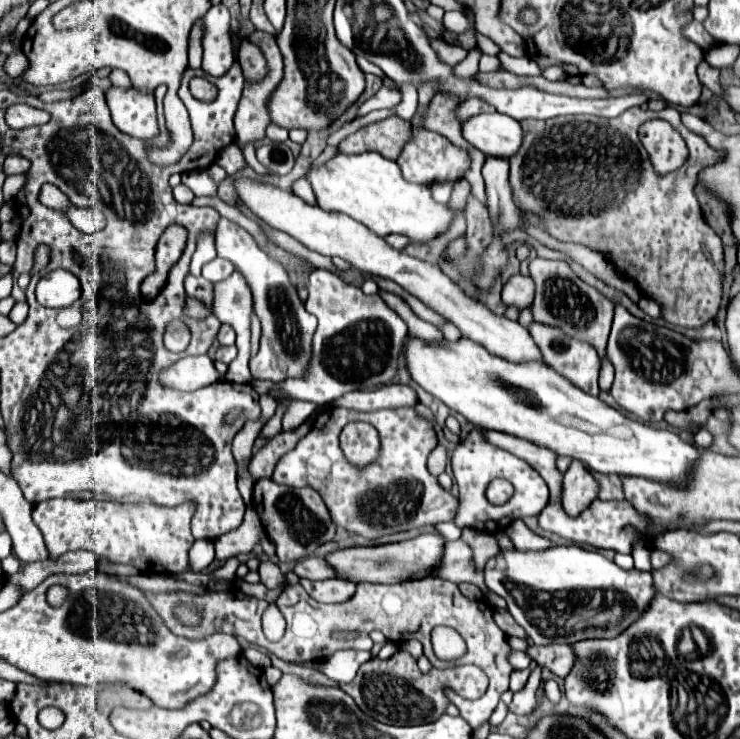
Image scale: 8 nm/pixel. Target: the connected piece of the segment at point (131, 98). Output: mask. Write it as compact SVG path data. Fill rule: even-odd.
M133 85L129 89L109 87L105 91L107 105L111 109L115 125L131 133L133 137L149 139L157 135L157 117L155 117L155 95L143 93Z

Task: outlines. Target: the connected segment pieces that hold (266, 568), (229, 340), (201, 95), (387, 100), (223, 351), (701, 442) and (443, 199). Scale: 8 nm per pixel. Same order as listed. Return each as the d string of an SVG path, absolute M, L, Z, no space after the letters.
M261 561L257 573L261 577L261 583L265 583L269 589L275 589L285 583L285 573L281 573L273 561Z
M221 325L219 333L217 333L217 341L221 345L235 345L235 331L229 325Z
M193 77L189 81L189 91L199 101L213 101L217 97L217 87L211 85L205 77Z
M381 89L375 93L375 97L371 97L361 109L359 109L359 117L375 111L375 109L389 109L395 107L401 101L401 91L389 91L389 89Z
M219 347L213 361L223 361L223 363L231 363L237 357L237 347Z
M701 429L699 433L693 435L693 445L701 449L709 449L713 445L713 435L707 429Z
M435 183L431 187L431 195L437 203L447 203L449 197L451 197L451 189L453 189L455 183Z

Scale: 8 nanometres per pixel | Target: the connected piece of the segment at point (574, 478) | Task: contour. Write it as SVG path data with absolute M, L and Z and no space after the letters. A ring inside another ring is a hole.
M573 461L565 473L563 481L563 507L569 515L579 515L587 509L599 495L599 483L591 471L581 463Z

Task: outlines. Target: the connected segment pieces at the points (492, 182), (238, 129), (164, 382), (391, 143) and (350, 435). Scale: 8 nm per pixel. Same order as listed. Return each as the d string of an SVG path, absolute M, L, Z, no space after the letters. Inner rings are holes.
M487 157L483 165L483 179L487 189L487 205L491 219L499 217L499 225L505 229L517 229L517 205L513 203L509 187L509 159L505 157Z
M263 35L263 55L267 61L267 75L259 81L245 81L245 89L243 89L243 95L241 95L241 101L239 101L237 114L234 118L235 135L239 147L247 141L257 141L257 139L265 137L265 127L271 123L267 103L269 103L273 91L277 89L279 81L283 79L283 57L281 57L281 51L275 43L275 35Z
M209 355L185 357L159 373L159 385L177 391L195 391L217 381L221 381L221 375Z
M387 117L385 121L361 127L357 133L349 135L339 147L341 153L365 153L375 151L395 161L409 137L409 121L399 117Z
M349 423L341 431L341 449L353 465L367 465L379 455L379 433L369 423Z

